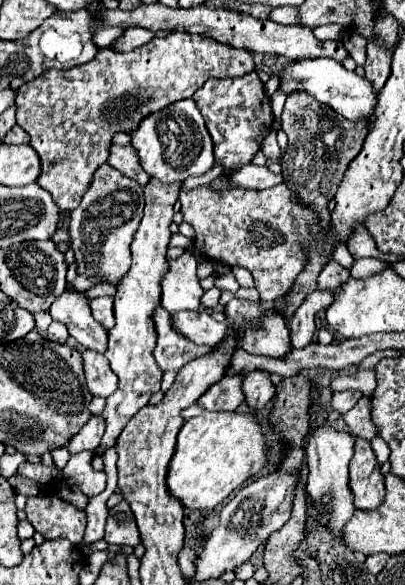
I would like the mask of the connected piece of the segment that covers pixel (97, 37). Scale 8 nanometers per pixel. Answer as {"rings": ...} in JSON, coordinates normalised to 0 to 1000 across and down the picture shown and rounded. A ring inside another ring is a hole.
{"rings":[[[242,43],[232,50],[227,70],[237,70],[237,80],[267,80],[281,67],[291,67],[306,56],[306,50],[291,46],[267,46],[267,43]]]}

